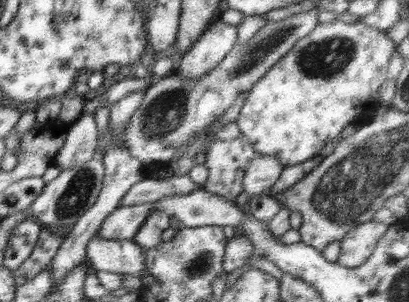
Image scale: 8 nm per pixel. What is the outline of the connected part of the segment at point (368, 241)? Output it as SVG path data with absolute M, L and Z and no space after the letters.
M369 221L355 226L340 240L340 254L335 261L345 267L355 267L365 263L373 253L375 244L388 231L388 226L379 221Z

